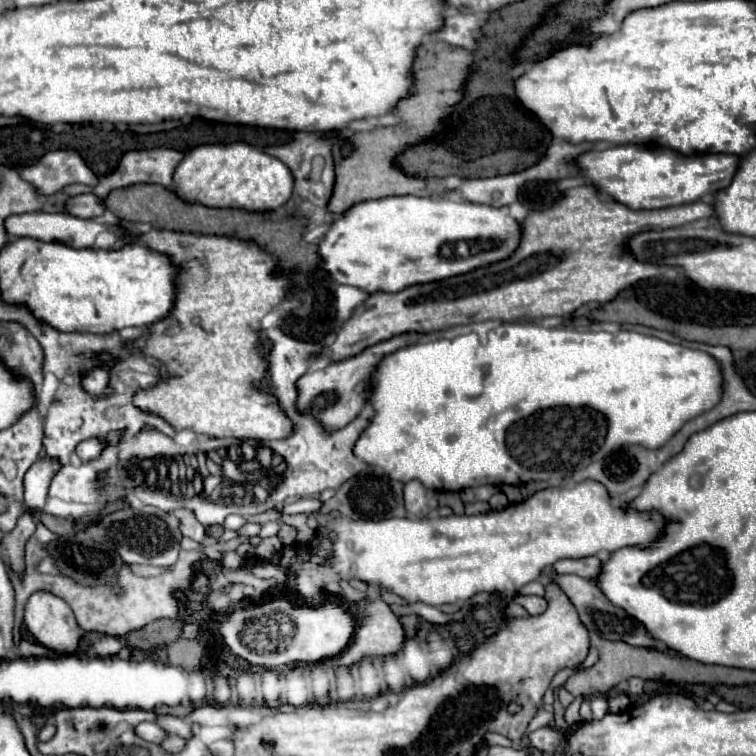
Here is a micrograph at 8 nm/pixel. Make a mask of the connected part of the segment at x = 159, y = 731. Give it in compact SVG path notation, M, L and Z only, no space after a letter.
M141 722L141 724L135 728L135 732L137 732L143 740L153 742L153 744L161 744L161 742L169 736L167 730L163 730L161 726L157 726L157 724L153 724L153 722Z

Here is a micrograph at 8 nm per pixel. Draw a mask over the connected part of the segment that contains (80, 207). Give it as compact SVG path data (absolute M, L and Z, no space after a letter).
M81 194L65 200L65 212L77 218L95 218L97 214L103 212L101 198L95 194Z

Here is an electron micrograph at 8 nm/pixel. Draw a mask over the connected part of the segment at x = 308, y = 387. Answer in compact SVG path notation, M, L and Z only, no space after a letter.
M409 332L409 334L401 334L401 336L395 336L391 340L385 340L385 342L379 342L371 348L365 348L363 352L359 352L357 356L351 356L343 362L331 362L331 364L325 364L323 368L315 370L315 372L309 372L309 374L303 374L297 382L295 382L295 388L297 388L297 402L295 402L295 408L297 412L301 414L309 414L327 430L327 432L335 432L335 430L341 430L343 426L347 426L359 412L361 408L365 406L367 402L367 380L369 380L369 374L371 370L375 368L375 364L379 362L379 358L383 358L385 354L391 354L411 342L417 342L421 338L421 334L415 334L415 332Z

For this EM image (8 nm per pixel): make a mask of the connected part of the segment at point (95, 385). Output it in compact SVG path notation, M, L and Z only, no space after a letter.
M95 368L83 378L83 388L93 396L103 396L109 392L109 368Z

